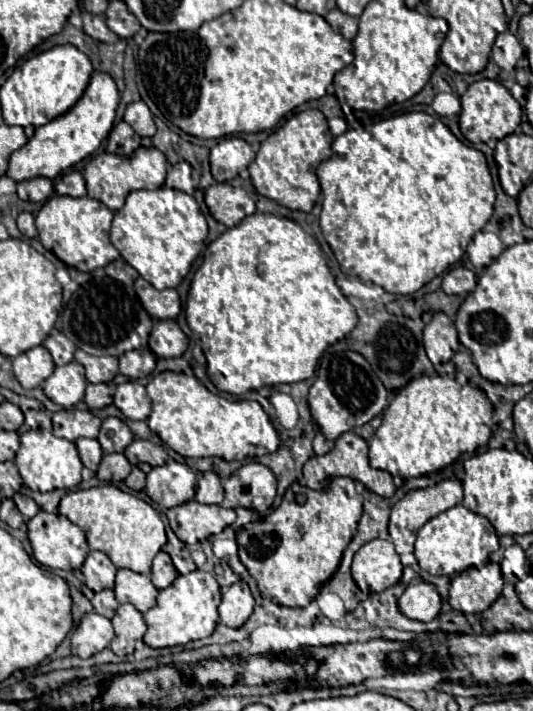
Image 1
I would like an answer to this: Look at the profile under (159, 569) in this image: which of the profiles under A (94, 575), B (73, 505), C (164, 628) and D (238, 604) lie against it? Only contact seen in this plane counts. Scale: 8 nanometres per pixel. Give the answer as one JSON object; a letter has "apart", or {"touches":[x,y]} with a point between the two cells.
{"A":"apart","B":{"touches":[152,562]},"C":{"touches":[170,584]},"D":"apart"}

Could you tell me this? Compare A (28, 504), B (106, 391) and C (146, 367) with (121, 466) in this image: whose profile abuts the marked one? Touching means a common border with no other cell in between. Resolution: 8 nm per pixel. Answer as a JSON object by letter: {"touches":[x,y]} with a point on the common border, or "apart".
{"A":"apart","B":"apart","C":"apart"}

